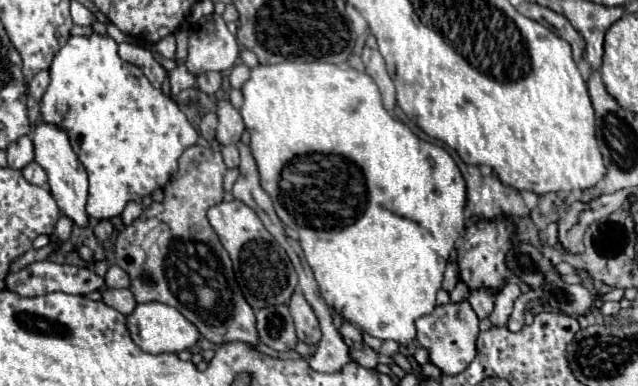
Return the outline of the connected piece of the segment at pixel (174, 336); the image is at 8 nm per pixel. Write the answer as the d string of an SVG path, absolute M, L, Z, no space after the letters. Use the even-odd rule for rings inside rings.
M148 302L148 304L138 304L136 310L128 316L128 330L132 340L150 354L162 354L162 352L182 352L182 350L190 350L198 338L200 332L194 328L194 324L190 324L190 320L186 320L176 308L160 304L160 302Z

